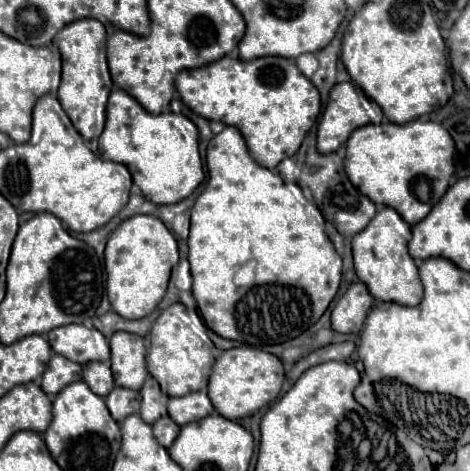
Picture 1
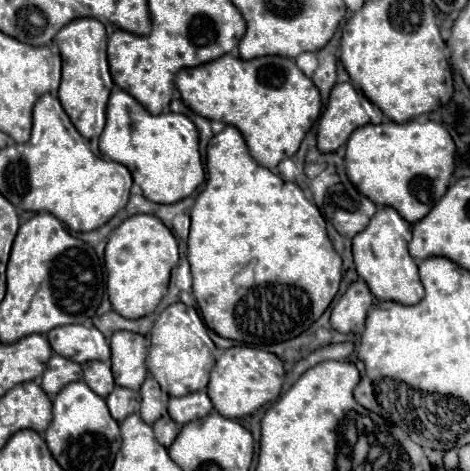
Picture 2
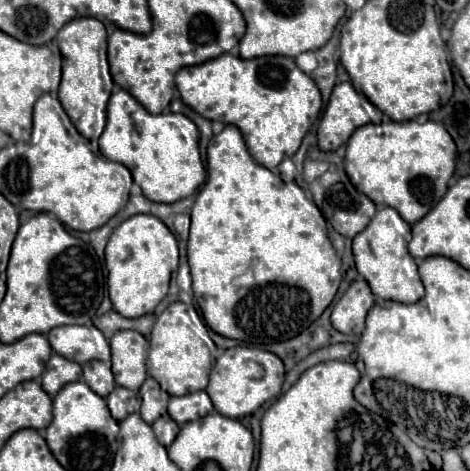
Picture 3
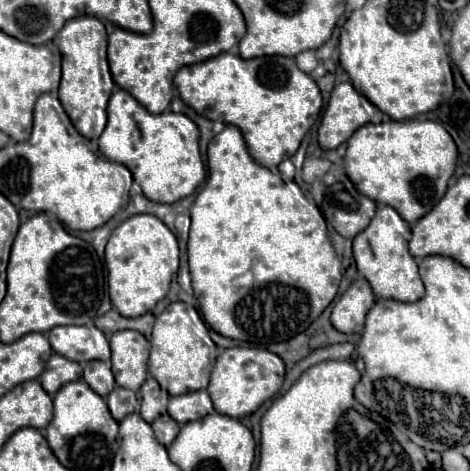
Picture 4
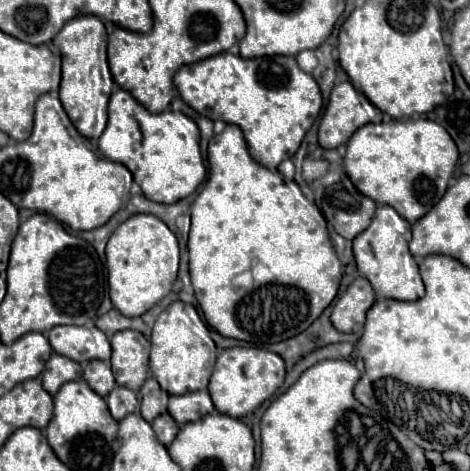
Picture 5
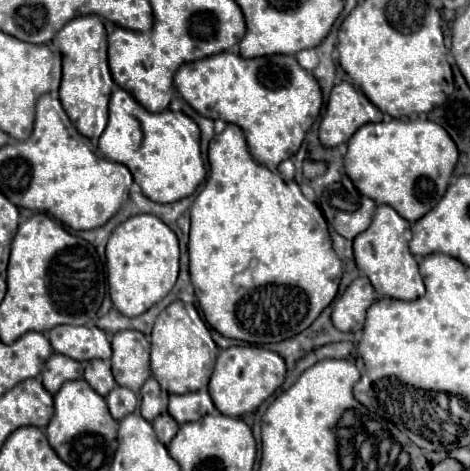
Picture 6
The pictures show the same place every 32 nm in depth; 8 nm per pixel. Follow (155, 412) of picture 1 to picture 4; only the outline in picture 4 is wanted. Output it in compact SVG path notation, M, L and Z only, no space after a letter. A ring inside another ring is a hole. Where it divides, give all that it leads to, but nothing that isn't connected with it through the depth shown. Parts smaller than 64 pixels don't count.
M147 379L141 387L140 394L142 394L140 416L146 422L152 422L156 416L167 411L170 395L160 388L155 379Z

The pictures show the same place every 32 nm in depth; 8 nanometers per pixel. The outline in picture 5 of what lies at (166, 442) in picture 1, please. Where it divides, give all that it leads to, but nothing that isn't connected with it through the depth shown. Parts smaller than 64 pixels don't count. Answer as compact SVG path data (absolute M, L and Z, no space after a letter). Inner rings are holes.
M160 414L160 416L152 422L152 428L154 428L158 440L160 440L164 446L168 446L168 444L174 440L176 432L178 432L178 424L172 420L170 414Z

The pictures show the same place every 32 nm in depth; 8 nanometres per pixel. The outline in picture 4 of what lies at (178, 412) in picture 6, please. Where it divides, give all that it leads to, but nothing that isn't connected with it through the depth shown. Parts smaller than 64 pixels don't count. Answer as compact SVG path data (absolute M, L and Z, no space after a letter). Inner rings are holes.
M198 390L198 392L188 392L182 396L172 396L170 404L168 404L168 414L178 422L178 424L186 424L192 420L200 420L208 414L214 414L214 406L212 400L208 396L206 390Z

